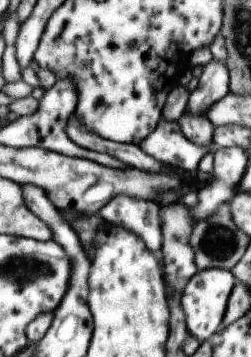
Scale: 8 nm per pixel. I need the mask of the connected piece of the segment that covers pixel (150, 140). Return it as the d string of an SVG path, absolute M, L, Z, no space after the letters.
M161 120L158 128L138 146L164 165L174 167L185 174L198 173L200 160L207 152L216 150L215 144L208 147L194 144L185 135L178 120Z

